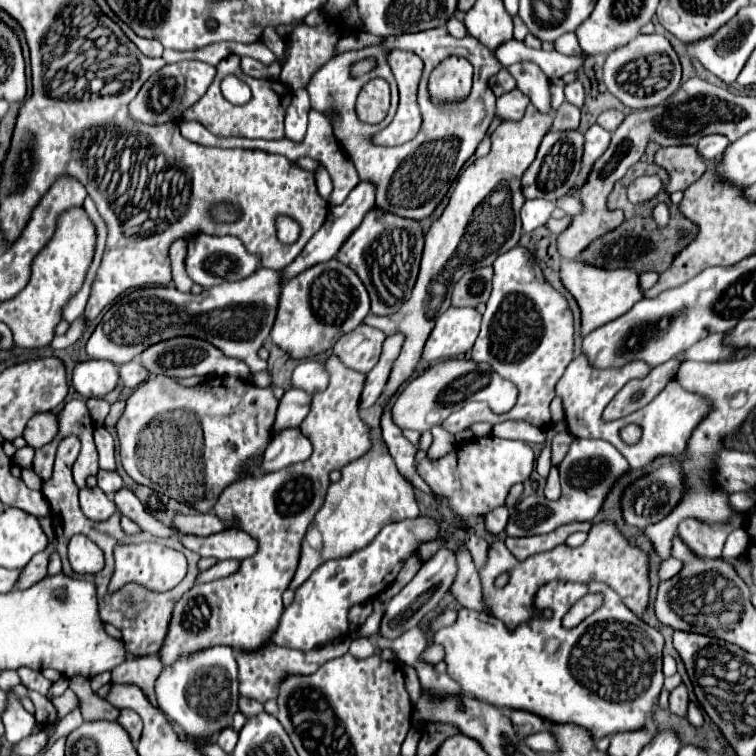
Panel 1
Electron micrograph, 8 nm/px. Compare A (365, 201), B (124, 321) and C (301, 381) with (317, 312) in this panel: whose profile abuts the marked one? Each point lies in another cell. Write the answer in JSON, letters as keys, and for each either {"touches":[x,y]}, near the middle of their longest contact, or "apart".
{"A":{"touches":[308,268]},"B":{"touches":[276,311]},"C":{"touches":[312,357]}}

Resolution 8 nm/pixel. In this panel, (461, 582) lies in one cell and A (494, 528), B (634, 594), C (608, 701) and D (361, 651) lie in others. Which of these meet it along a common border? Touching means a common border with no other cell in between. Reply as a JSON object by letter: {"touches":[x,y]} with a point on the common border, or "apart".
{"A":"apart","B":{"touches":[481,590]},"C":{"touches":[471,608]},"D":"apart"}

